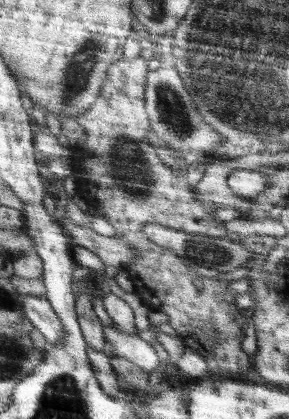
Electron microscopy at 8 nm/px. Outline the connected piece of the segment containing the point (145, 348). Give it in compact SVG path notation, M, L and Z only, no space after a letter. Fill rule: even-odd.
M105 327L104 331L109 341L108 351L112 355L126 357L150 372L162 367L163 362L156 347L147 340L141 339L140 335L126 335L114 327Z

